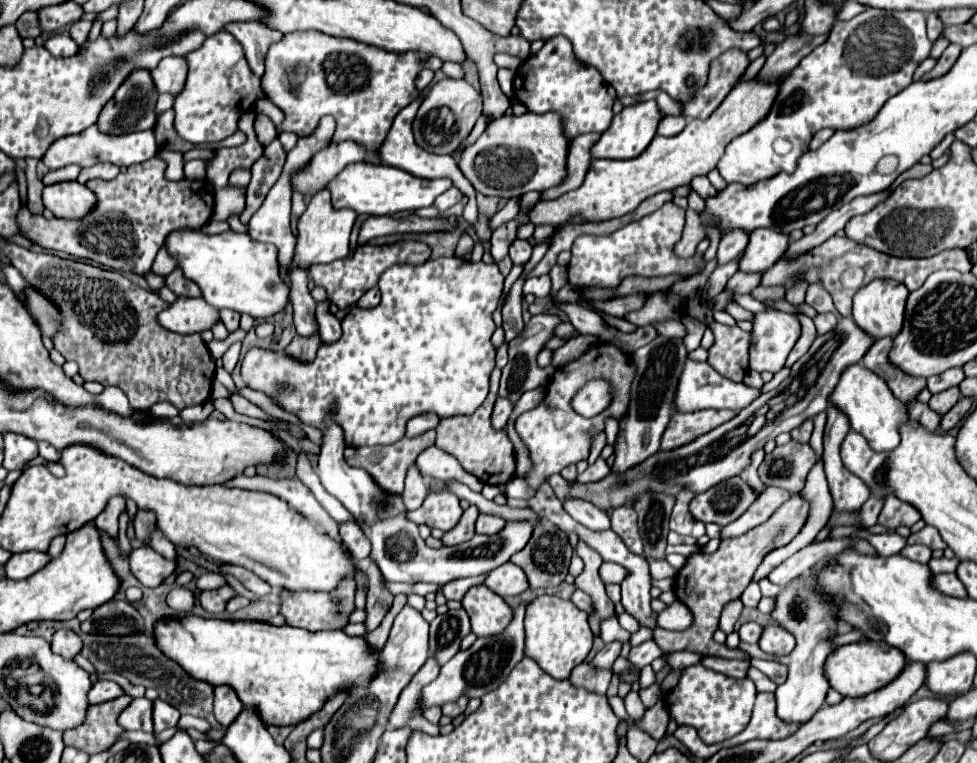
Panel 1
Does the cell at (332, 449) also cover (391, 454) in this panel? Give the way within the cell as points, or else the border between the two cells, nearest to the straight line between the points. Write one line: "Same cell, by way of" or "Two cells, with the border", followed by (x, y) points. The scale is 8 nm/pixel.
Two cells, with the border (347, 446), (343, 454), (348, 465), (368, 470), (368, 473), (372, 475), (374, 481), (382, 489), (390, 493), (402, 494)

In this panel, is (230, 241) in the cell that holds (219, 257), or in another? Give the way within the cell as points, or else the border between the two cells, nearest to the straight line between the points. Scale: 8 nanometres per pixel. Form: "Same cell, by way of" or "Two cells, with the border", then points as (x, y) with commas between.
Same cell, by way of (226, 249)

